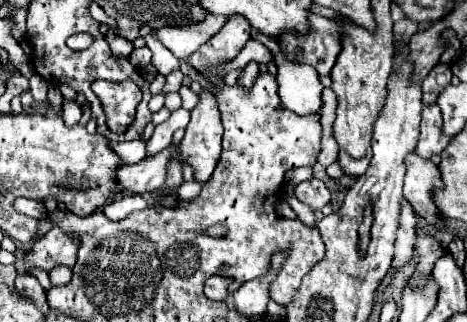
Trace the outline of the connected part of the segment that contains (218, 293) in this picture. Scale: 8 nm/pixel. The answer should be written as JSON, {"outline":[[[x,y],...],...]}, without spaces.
{"outline":[[[212,274],[212,278],[206,280],[204,284],[204,294],[210,300],[226,300],[228,296],[228,286],[234,282],[234,278],[224,278],[220,274]]]}

